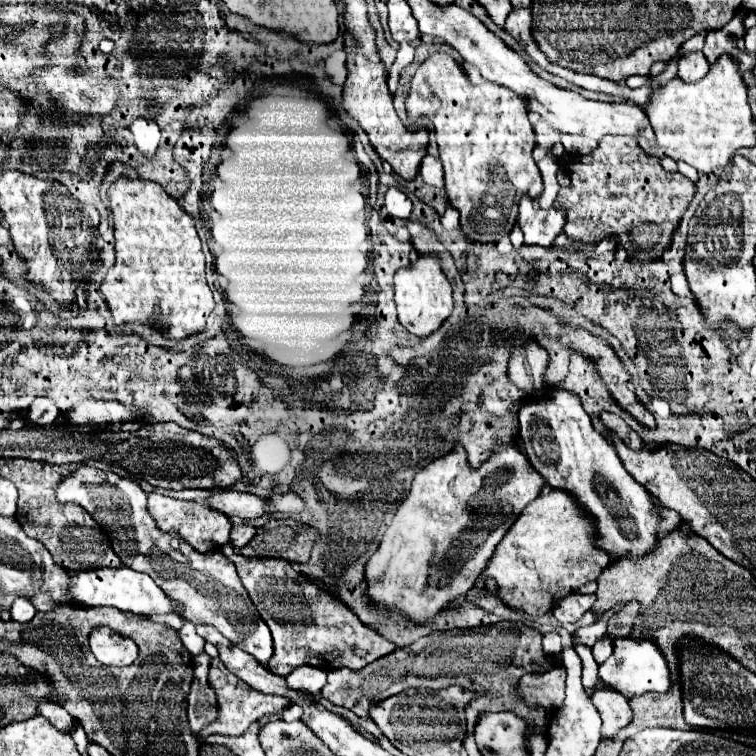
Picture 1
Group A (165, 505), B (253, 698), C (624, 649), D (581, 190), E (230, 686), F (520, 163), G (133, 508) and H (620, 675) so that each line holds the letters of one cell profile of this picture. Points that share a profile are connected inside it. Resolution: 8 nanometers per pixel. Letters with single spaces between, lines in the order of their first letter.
A
B E
C H
D
F
G

